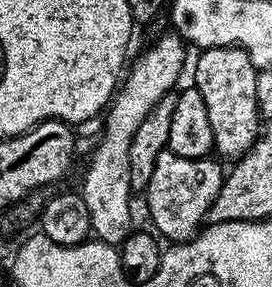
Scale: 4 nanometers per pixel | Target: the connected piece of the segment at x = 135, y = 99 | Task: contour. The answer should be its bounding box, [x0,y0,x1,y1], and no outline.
[80,33,186,246]

